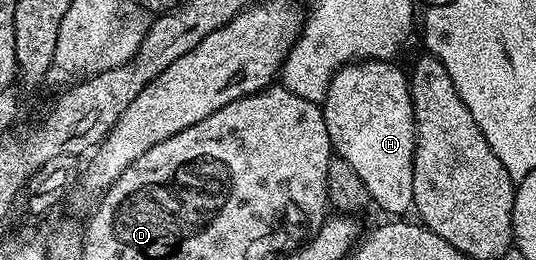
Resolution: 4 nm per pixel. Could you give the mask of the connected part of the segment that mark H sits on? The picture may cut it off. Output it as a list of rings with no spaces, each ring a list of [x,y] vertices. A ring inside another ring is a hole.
[[[365,59],[362,61],[348,61],[340,67],[329,81],[327,95],[323,98],[322,108],[325,117],[325,129],[329,129],[329,141],[331,142],[334,154],[344,159],[356,171],[357,177],[365,185],[367,194],[372,204],[376,203],[383,211],[388,211],[388,216],[403,217],[406,211],[410,212],[413,207],[413,161],[415,160],[415,114],[413,113],[413,101],[411,100],[411,84],[406,70],[394,67],[394,62],[386,59]]]

